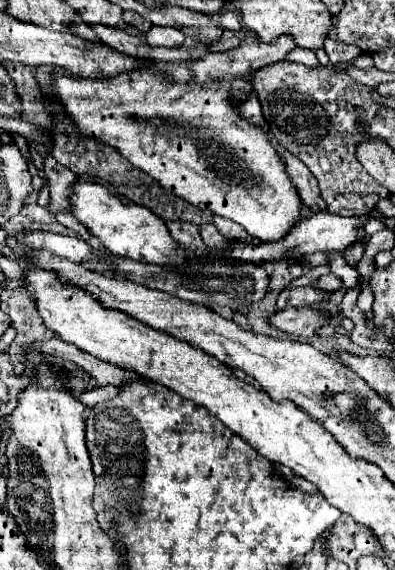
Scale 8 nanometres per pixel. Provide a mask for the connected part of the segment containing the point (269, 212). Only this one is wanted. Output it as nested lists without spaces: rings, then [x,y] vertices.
[[[250,35],[240,47],[226,53],[208,53],[198,61],[154,63],[142,71],[116,75],[116,79],[72,79],[54,73],[52,91],[56,93],[56,103],[64,107],[66,115],[84,135],[92,135],[118,149],[134,167],[152,175],[164,189],[200,209],[208,209],[214,215],[240,223],[262,243],[280,241],[302,219],[300,211],[304,205],[286,173],[284,161],[266,133],[258,125],[250,123],[236,105],[250,97],[254,89],[252,75],[266,65],[282,61],[294,47],[292,37],[288,35],[282,35],[272,45],[260,43],[258,37]]]

